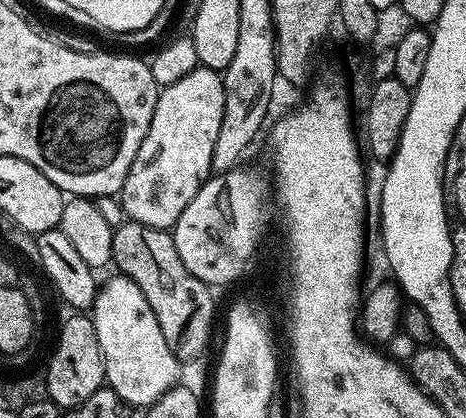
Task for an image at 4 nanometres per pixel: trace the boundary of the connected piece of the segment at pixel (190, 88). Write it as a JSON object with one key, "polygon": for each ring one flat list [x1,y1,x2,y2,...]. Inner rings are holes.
{"polygon":[[197,66,181,81,173,81,173,85,162,88,157,97,157,105,153,109,153,121,145,133,145,141,141,141,141,149,137,149,137,157,133,157,133,165,123,182,121,200,127,210,126,218,133,223,150,227,174,228,177,217,185,211,185,205,197,197,204,183,212,174,211,158,213,145,217,145,217,133,221,133,221,121,225,113,225,89,223,76,208,67]]}

